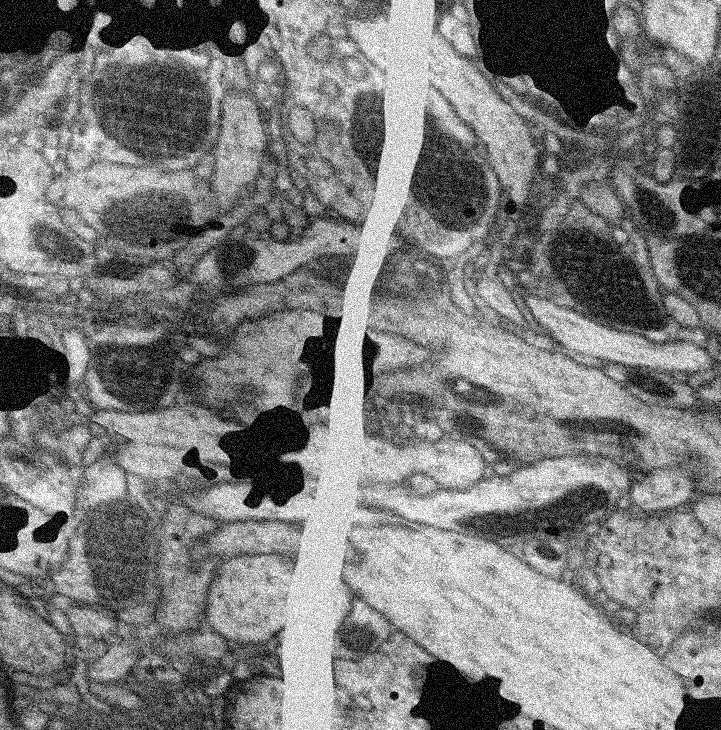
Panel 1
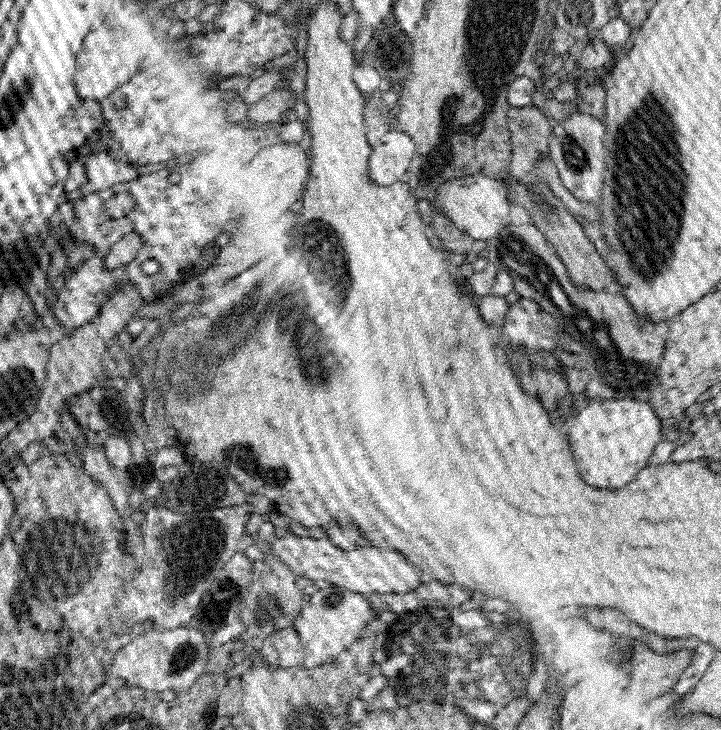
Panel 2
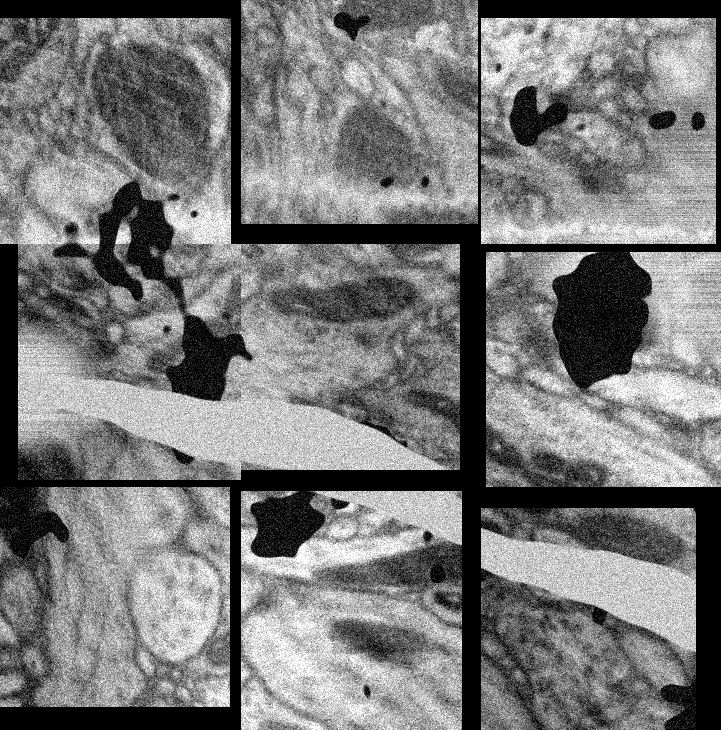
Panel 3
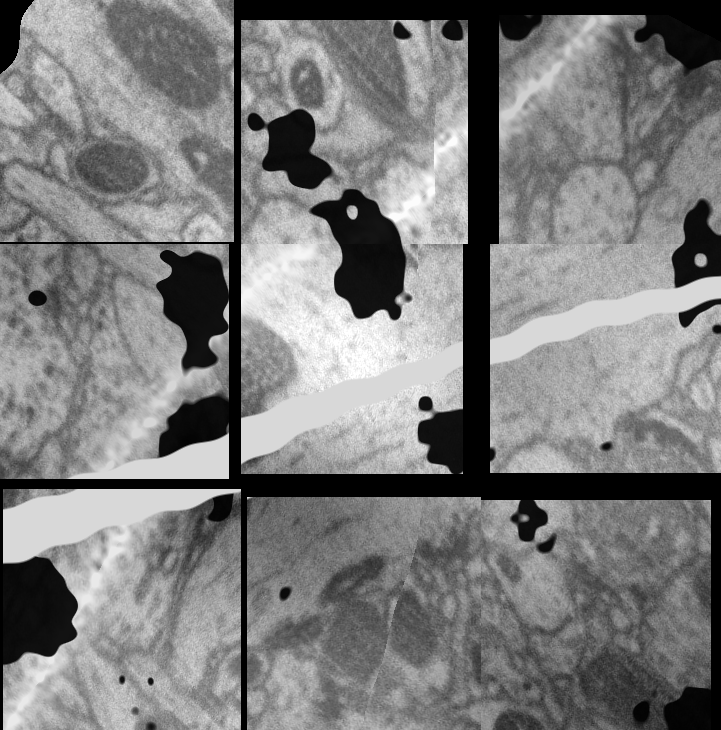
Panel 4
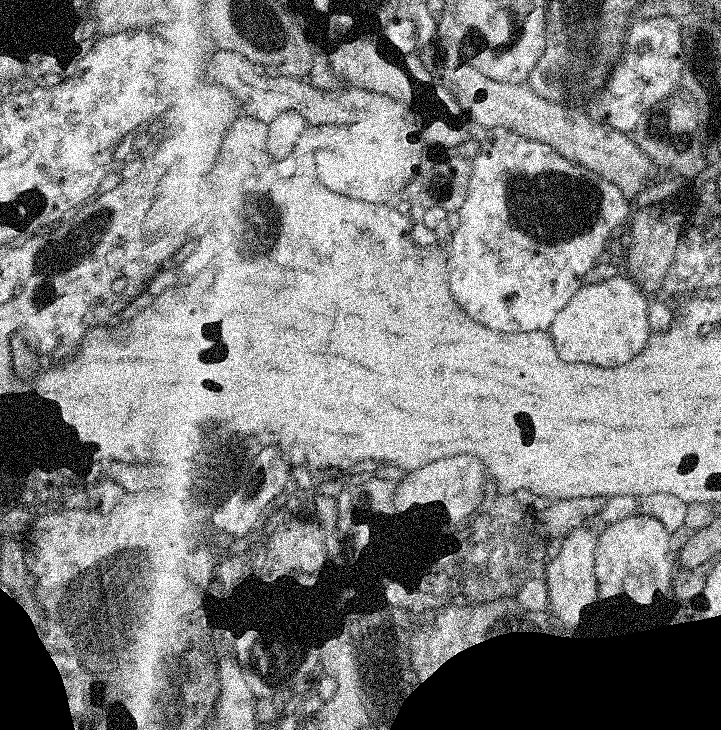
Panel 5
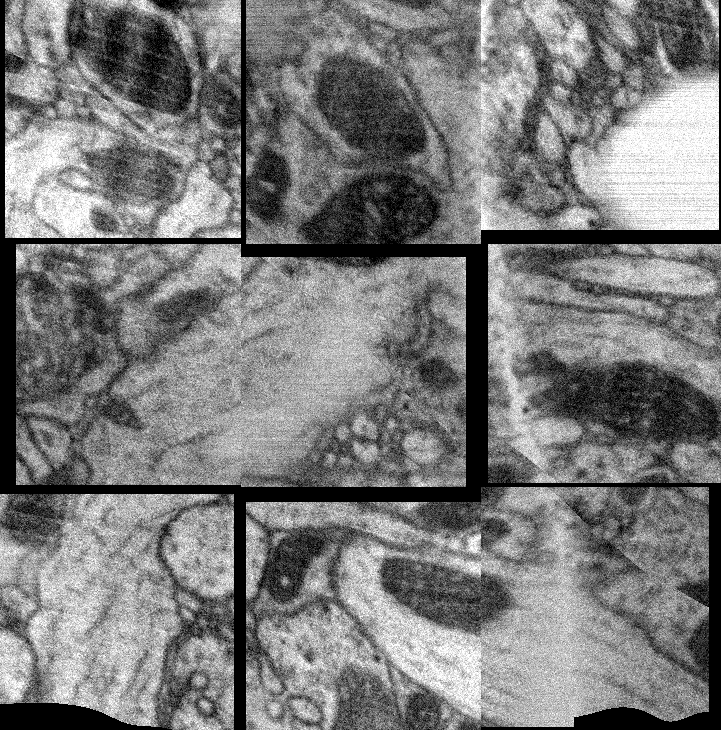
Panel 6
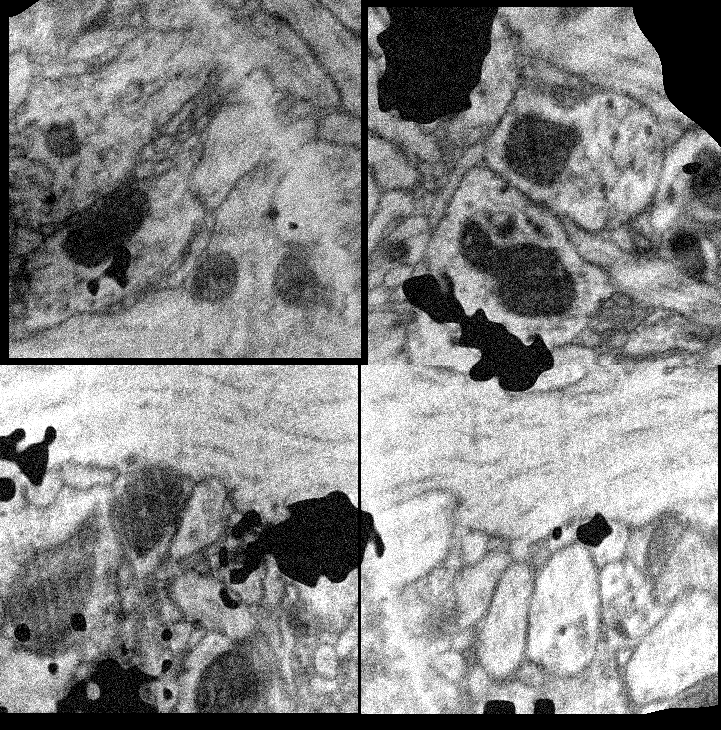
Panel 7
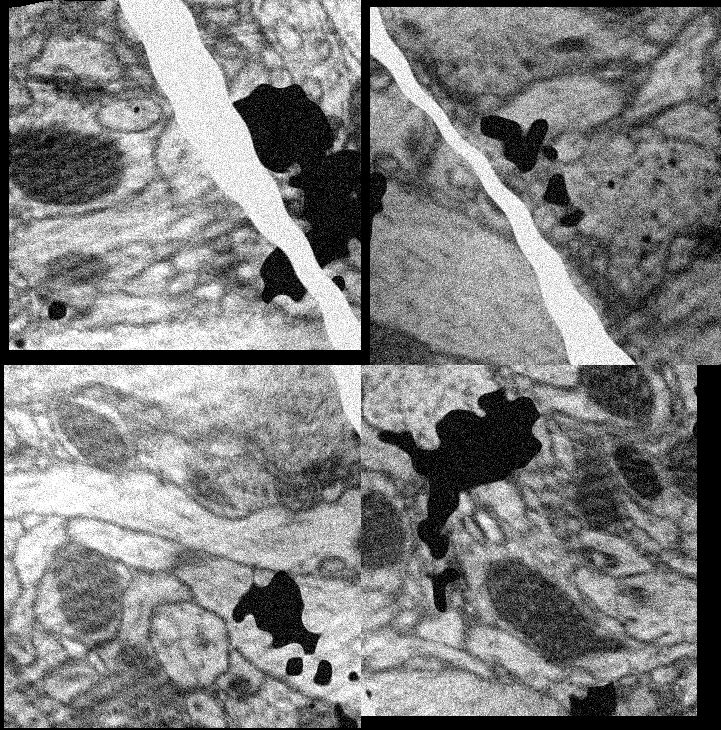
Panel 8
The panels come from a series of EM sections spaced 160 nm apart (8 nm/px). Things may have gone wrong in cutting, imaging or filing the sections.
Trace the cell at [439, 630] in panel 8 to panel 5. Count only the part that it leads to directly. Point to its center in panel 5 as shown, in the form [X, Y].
[284, 129]

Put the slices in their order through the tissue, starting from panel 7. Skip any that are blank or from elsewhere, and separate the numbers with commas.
7, 5, 4, 2, 6, 3, 1, 8

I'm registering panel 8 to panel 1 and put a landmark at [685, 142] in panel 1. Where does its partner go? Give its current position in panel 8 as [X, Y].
[591, 490]

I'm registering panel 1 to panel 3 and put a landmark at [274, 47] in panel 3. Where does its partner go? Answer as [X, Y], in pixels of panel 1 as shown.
[278, 74]

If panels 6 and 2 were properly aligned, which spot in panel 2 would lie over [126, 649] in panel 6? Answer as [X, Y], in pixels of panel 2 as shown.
[716, 529]

